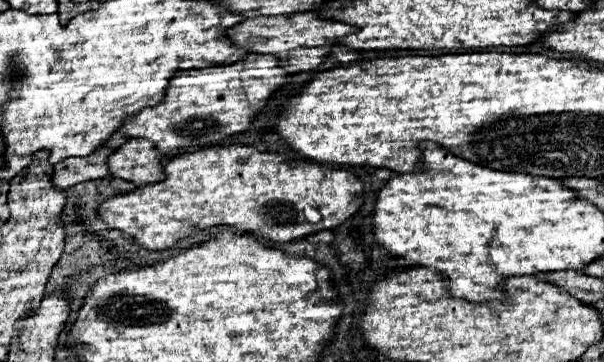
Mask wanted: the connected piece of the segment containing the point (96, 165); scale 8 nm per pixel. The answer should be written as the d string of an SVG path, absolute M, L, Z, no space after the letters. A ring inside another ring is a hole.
M111 148L95 150L89 156L81 158L65 158L53 168L53 186L57 190L65 190L69 186L75 186L85 180L97 180L107 178L109 170L105 166L105 158L111 154Z

